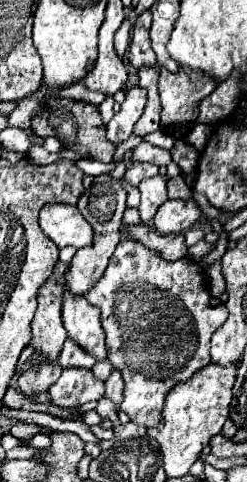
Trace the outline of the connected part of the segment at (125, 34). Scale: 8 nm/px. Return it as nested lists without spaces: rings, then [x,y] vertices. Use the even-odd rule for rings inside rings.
[[[125,19],[117,30],[115,37],[114,37],[114,46],[117,54],[120,58],[122,58],[125,52],[128,50],[130,45],[130,30],[132,24],[129,19]]]

